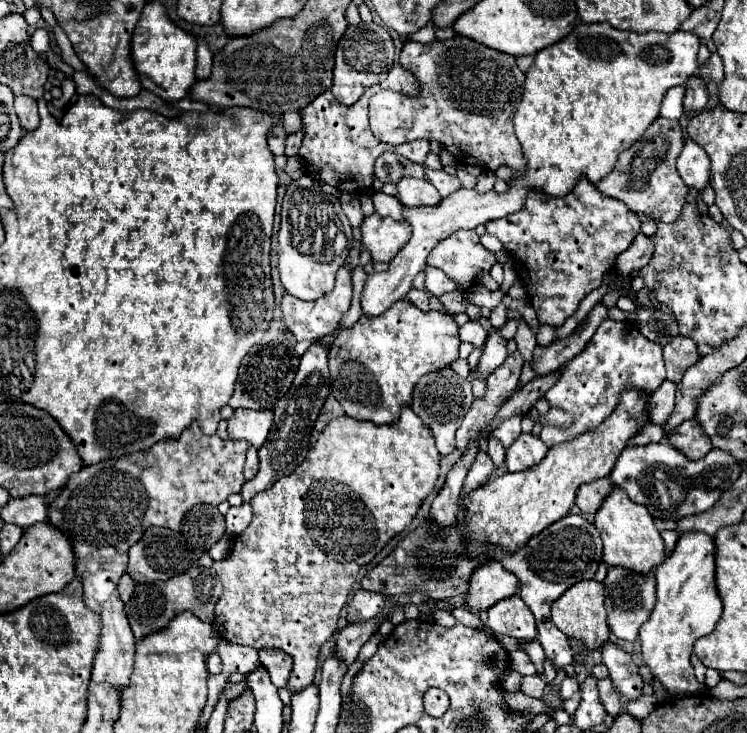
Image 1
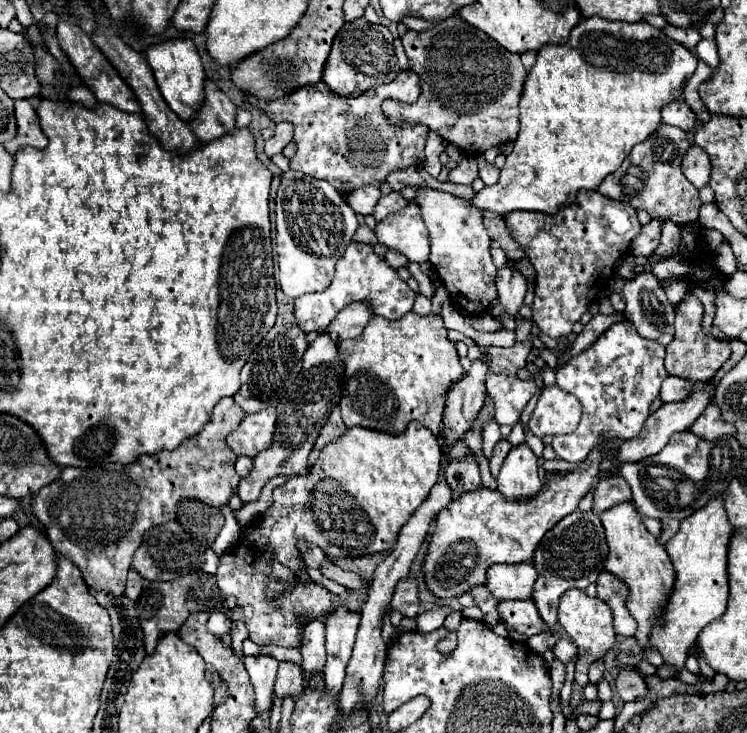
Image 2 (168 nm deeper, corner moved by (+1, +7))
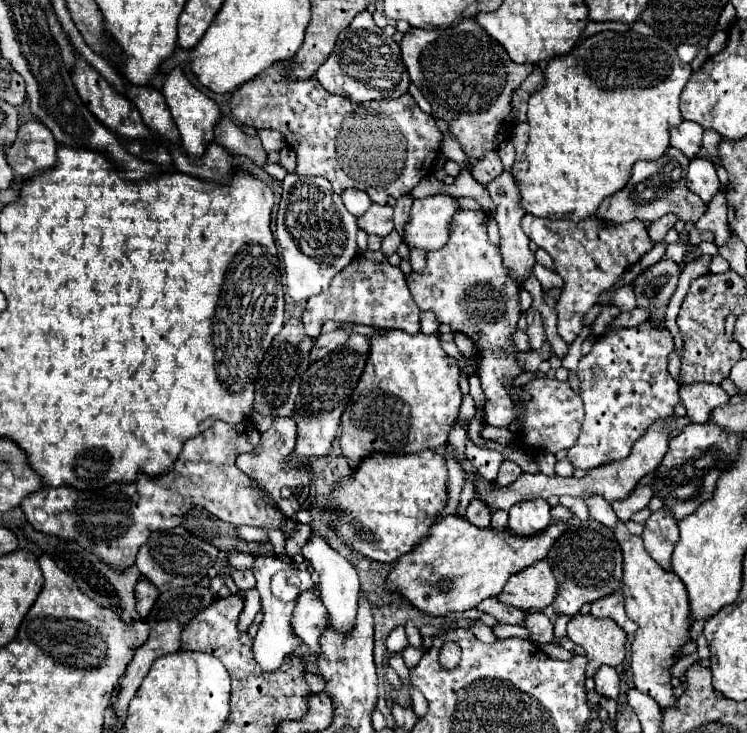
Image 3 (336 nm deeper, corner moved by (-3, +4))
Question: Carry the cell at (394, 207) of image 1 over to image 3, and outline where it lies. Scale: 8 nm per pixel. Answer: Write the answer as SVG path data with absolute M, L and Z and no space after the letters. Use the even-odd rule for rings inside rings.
M344 190L342 194L342 200L344 200L344 206L348 208L348 212L352 212L354 216L362 216L368 208L370 208L370 198L366 196L366 192L360 192L360 190Z

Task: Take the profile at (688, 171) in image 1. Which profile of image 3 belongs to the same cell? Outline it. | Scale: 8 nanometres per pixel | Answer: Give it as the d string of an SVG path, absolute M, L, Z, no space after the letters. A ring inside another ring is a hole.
M694 158L688 166L686 186L690 192L700 196L704 204L708 204L716 196L716 192L720 190L720 180L716 176L714 164L704 158Z

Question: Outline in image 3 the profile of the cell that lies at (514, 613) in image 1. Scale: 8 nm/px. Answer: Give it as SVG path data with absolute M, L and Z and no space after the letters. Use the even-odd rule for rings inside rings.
M532 612L526 616L526 630L530 632L530 640L536 644L554 642L554 626L542 612Z

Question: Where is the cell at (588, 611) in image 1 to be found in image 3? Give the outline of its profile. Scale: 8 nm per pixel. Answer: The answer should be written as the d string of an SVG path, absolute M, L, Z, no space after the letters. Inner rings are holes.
M578 614L568 622L568 638L586 650L588 678L592 678L602 664L618 666L626 656L628 636L618 624L608 618L598 620L590 614Z

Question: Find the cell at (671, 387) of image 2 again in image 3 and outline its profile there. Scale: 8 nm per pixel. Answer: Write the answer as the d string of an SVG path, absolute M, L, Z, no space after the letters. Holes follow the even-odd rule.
M696 382L690 386L680 388L680 398L682 404L688 410L688 418L692 422L708 422L710 412L718 406L724 406L730 396L718 386L718 384L708 384L708 382Z

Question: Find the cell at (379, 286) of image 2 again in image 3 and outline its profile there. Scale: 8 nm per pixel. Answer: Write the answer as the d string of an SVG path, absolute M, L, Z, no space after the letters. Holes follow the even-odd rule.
M356 256L334 278L334 284L328 288L328 292L316 294L306 302L302 322L308 336L318 338L320 328L326 320L356 322L386 330L404 330L408 334L420 332L420 310L416 308L416 302L410 296L406 276L400 272L398 266L390 266L388 262L374 264L364 256Z

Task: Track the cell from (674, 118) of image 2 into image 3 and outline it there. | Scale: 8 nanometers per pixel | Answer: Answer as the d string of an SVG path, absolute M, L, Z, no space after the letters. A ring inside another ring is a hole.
M682 122L680 126L670 130L672 146L676 146L688 160L694 160L702 146L702 134L704 128L694 122Z

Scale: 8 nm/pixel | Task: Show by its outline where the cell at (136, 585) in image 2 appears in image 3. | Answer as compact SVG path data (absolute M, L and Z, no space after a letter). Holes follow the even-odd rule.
M144 578L138 580L138 584L136 584L136 588L134 588L134 596L136 596L136 612L138 612L142 618L148 616L148 612L150 612L152 606L156 604L158 594L160 594L160 590L158 590L154 584L150 584L150 582L144 580Z

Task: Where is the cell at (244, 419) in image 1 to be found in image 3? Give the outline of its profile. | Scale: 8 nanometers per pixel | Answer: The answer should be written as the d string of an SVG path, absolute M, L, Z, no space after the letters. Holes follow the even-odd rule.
M276 418L272 428L262 434L260 446L254 452L242 454L236 460L238 468L244 474L248 474L250 480L254 480L264 492L268 492L276 508L288 518L296 518L296 512L300 510L300 500L296 492L302 492L306 486L314 482L314 472L310 464L288 464L288 456L292 454L294 446L296 446L296 422L292 418Z

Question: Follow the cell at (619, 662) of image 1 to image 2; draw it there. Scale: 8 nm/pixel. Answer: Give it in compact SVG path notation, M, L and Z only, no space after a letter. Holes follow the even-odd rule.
M620 665L620 673L616 677L616 691L622 697L622 701L636 701L644 697L646 683L634 667Z

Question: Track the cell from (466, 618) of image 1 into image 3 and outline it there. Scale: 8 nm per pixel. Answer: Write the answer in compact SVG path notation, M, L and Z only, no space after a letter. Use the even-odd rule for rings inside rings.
M408 646L408 648L404 650L404 654L402 654L402 658L404 658L404 662L406 662L406 668L408 668L408 670L412 670L412 668L420 662L420 658L422 658L422 654L424 654L424 652L426 652L424 648L422 648L422 650L414 650L414 648L410 648L410 646Z

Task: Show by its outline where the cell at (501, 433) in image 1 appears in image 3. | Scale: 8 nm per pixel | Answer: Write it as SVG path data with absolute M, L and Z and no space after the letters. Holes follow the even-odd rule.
M456 212L450 226L450 242L444 248L427 254L426 268L406 276L412 298L420 310L434 312L442 324L448 324L454 332L466 334L476 342L476 376L480 378L486 396L486 420L492 426L508 426L514 420L514 412L512 398L504 390L502 378L514 378L524 372L516 360L520 350L512 344L512 334L516 332L518 318L522 314L520 284L508 276L500 256L500 246L494 246L488 240L484 212Z

